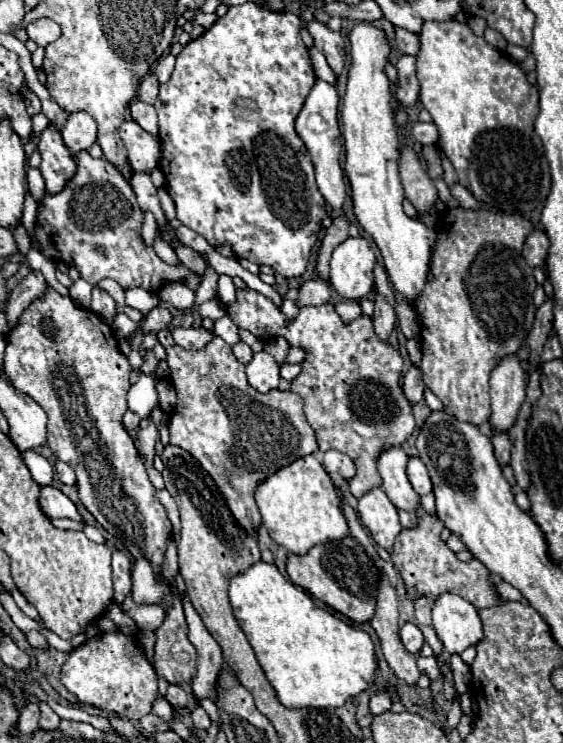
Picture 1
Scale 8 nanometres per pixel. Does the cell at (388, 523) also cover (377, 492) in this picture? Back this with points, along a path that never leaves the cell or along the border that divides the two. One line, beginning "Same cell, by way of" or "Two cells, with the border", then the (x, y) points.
Same cell, by way of (386, 527)

